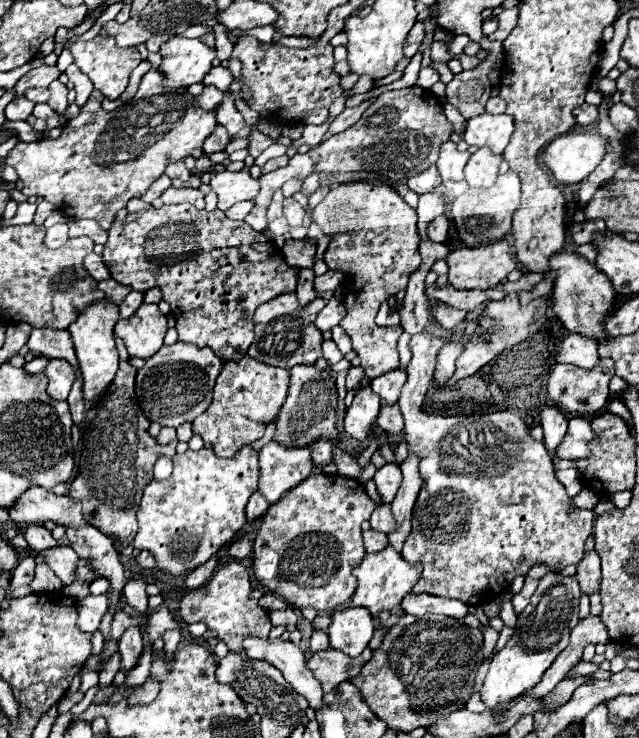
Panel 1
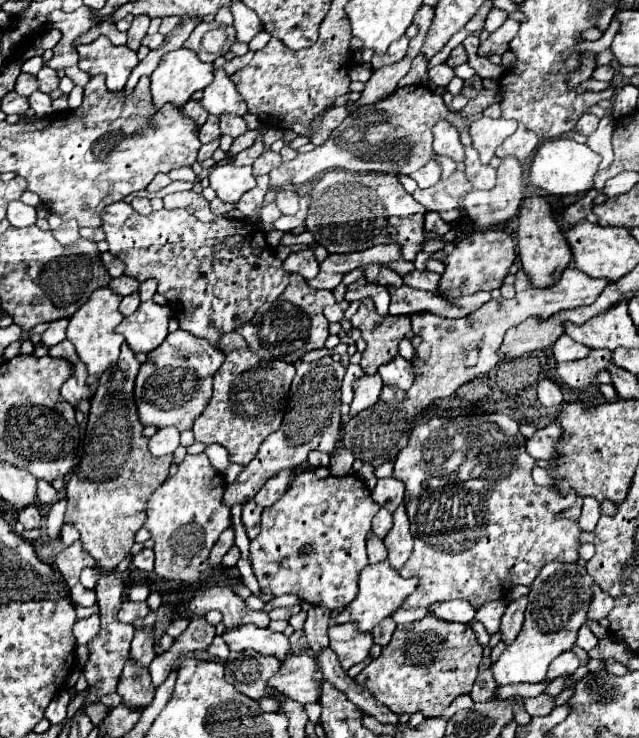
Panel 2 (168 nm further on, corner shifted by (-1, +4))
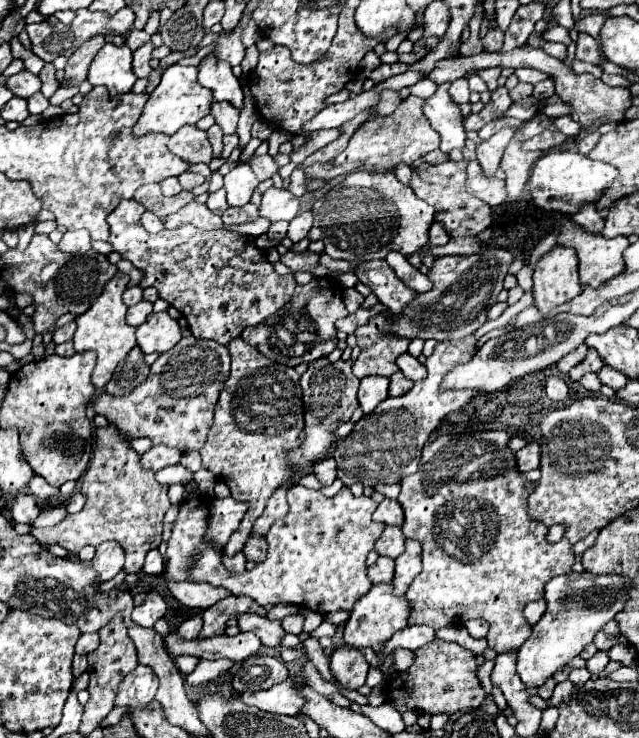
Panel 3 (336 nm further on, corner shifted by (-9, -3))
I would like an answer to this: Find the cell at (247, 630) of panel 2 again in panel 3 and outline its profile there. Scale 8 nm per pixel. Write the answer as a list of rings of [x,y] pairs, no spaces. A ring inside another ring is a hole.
[[[170,633],[164,637],[164,647],[170,657],[192,655],[198,659],[230,659],[244,661],[250,655],[256,655],[262,647],[260,639],[254,633],[238,633],[234,637],[214,635],[208,639],[182,639],[178,633]]]

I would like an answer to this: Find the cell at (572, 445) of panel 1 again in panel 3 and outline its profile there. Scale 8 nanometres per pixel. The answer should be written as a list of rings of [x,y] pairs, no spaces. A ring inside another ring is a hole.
[[[528,443],[524,449],[514,453],[516,465],[520,473],[526,473],[530,469],[538,469],[540,465],[540,443]]]

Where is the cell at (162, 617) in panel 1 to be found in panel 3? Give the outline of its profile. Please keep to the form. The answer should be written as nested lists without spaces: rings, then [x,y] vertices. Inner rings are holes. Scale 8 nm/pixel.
[[[138,665],[130,675],[126,675],[118,687],[114,707],[146,707],[158,689],[158,677],[150,667]]]

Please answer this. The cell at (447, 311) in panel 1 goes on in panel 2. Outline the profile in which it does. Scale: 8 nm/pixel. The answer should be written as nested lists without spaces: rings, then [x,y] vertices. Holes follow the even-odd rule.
[[[410,286],[388,288],[390,290],[390,314],[410,314],[410,312],[430,312],[444,318],[460,318],[478,310],[484,302],[490,300],[488,292],[478,292],[470,296],[460,296],[448,300],[438,294],[414,290]]]

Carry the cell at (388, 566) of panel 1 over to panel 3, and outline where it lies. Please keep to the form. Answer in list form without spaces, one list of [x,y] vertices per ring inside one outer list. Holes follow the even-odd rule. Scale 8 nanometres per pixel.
[[[380,583],[374,585],[366,595],[362,595],[358,599],[358,603],[352,607],[350,619],[344,625],[344,641],[346,645],[354,647],[354,649],[364,649],[370,647],[374,649],[374,653],[382,653],[384,651],[384,643],[400,629],[406,627],[406,619],[408,619],[408,601],[406,597],[396,597],[392,593],[392,585]]]

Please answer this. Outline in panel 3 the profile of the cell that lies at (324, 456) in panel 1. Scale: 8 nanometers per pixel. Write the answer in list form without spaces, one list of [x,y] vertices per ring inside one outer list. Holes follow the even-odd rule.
[[[322,459],[322,461],[314,463],[312,473],[316,475],[316,479],[322,485],[332,485],[334,479],[336,479],[336,463],[334,463],[334,459]]]

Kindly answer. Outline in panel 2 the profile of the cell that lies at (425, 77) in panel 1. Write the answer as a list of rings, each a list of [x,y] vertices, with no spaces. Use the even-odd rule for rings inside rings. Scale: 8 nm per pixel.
[[[440,64],[440,66],[434,66],[428,70],[428,78],[436,86],[448,86],[452,76],[454,76],[454,70],[448,64]]]

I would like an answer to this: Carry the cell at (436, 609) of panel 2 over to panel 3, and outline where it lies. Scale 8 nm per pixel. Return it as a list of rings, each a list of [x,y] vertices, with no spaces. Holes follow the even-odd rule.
[[[472,619],[470,623],[466,623],[466,629],[468,629],[468,633],[470,633],[474,639],[482,639],[482,637],[486,637],[490,625],[488,625],[484,619]]]

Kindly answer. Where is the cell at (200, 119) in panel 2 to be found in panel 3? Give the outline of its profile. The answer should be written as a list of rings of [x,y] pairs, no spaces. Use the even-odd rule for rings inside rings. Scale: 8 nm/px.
[[[182,127],[182,131],[170,137],[168,149],[190,165],[208,165],[212,161],[212,147],[206,137],[206,131],[200,131],[196,127]]]

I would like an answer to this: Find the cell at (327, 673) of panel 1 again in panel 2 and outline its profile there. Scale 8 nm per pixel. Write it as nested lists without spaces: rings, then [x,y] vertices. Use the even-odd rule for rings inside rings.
[[[292,654],[286,664],[278,670],[276,676],[272,676],[270,684],[278,688],[282,694],[298,700],[300,704],[318,702],[322,694],[322,682],[314,680],[314,674],[318,670],[318,664],[308,654]]]

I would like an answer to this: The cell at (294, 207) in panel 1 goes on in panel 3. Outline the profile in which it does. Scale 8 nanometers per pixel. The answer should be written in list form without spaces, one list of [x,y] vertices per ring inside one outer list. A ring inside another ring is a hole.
[[[270,187],[262,195],[260,215],[270,221],[292,221],[298,215],[298,199],[288,189]]]

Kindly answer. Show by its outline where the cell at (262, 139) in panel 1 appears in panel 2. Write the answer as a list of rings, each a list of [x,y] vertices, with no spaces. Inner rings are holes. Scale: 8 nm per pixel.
[[[222,116],[220,128],[222,128],[222,134],[230,134],[232,138],[238,138],[248,132],[248,124],[244,122],[244,118],[238,118],[238,116]]]

